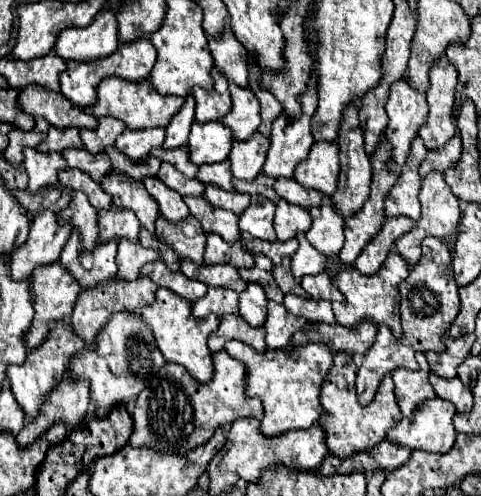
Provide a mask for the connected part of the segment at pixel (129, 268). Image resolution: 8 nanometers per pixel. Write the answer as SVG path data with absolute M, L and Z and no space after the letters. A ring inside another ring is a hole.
M120 241L118 255L116 255L118 277L132 281L140 275L140 269L144 263L156 261L158 257L160 255L156 253L156 249L144 249L140 243L134 243L134 241Z

